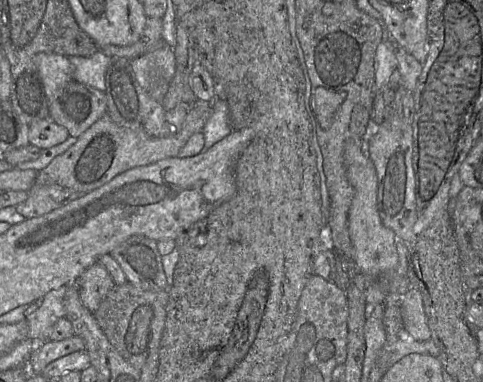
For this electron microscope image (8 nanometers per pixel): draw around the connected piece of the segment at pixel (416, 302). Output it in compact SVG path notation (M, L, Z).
M417 288L407 290L402 298L401 313L403 325L417 341L431 339L431 331L424 310L422 294Z

